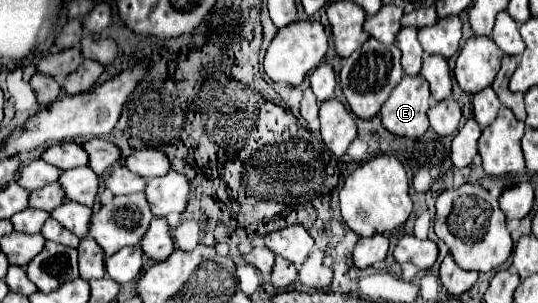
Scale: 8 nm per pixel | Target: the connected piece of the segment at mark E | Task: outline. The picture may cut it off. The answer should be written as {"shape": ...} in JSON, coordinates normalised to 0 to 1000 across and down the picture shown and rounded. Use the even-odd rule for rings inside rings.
{"shape":[[[781,244],[773,251],[751,251],[747,271],[729,297],[725,323],[710,343],[706,356],[706,389],[717,429],[725,429],[736,449],[758,449],[758,455],[777,455],[796,429],[796,370],[799,356],[799,297],[796,297],[796,271],[788,271],[788,257],[781,257]]]}

